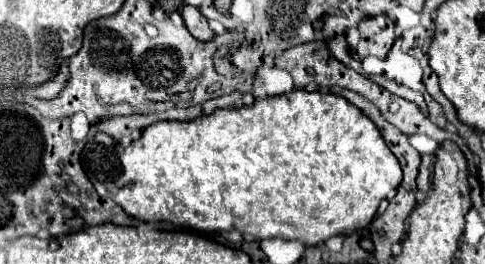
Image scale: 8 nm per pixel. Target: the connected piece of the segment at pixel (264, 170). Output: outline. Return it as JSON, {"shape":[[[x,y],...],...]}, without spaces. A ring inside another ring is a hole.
{"shape":[[[295,88],[281,96],[269,96],[263,100],[255,100],[251,106],[215,110],[213,114],[199,116],[189,122],[161,120],[157,124],[147,126],[143,130],[141,138],[133,140],[129,146],[111,142],[111,136],[99,132],[99,134],[95,134],[95,138],[91,142],[85,144],[85,148],[81,152],[81,166],[99,196],[115,200],[127,214],[131,214],[139,220],[145,220],[145,222],[167,220],[167,222],[173,222],[179,226],[189,226],[189,228],[203,230],[203,232],[238,230],[241,234],[253,236],[255,240],[283,238],[283,240],[299,240],[301,244],[307,244],[307,246],[317,246],[335,234],[343,234],[347,228],[367,226],[373,220],[381,200],[385,200],[385,196],[401,184],[401,166],[399,166],[397,156],[387,148],[385,140],[381,138],[381,132],[377,130],[377,126],[373,122],[369,122],[369,116],[363,110],[357,110],[357,106],[353,106],[351,102],[345,102],[345,98],[341,98],[341,96],[323,94],[317,90],[307,92],[303,88]],[[113,188],[117,188],[115,194],[111,194]]]}

